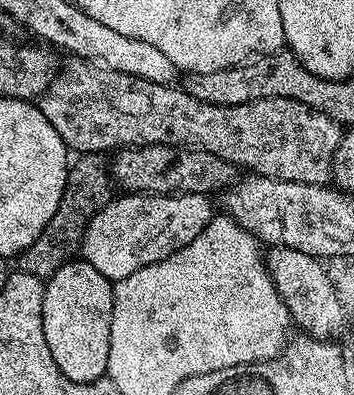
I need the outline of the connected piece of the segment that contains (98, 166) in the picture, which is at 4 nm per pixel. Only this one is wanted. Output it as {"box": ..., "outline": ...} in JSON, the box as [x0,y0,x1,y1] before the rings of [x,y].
{"box":[16,153,112,279],"outline":[[[105,153],[78,154],[73,159],[66,175],[64,196],[60,196],[60,208],[56,208],[56,216],[48,220],[48,228],[36,236],[36,240],[23,254],[17,255],[16,263],[19,271],[35,274],[40,279],[48,279],[60,269],[65,262],[71,261],[82,249],[82,237],[87,224],[111,200],[112,170],[108,165]]]}

